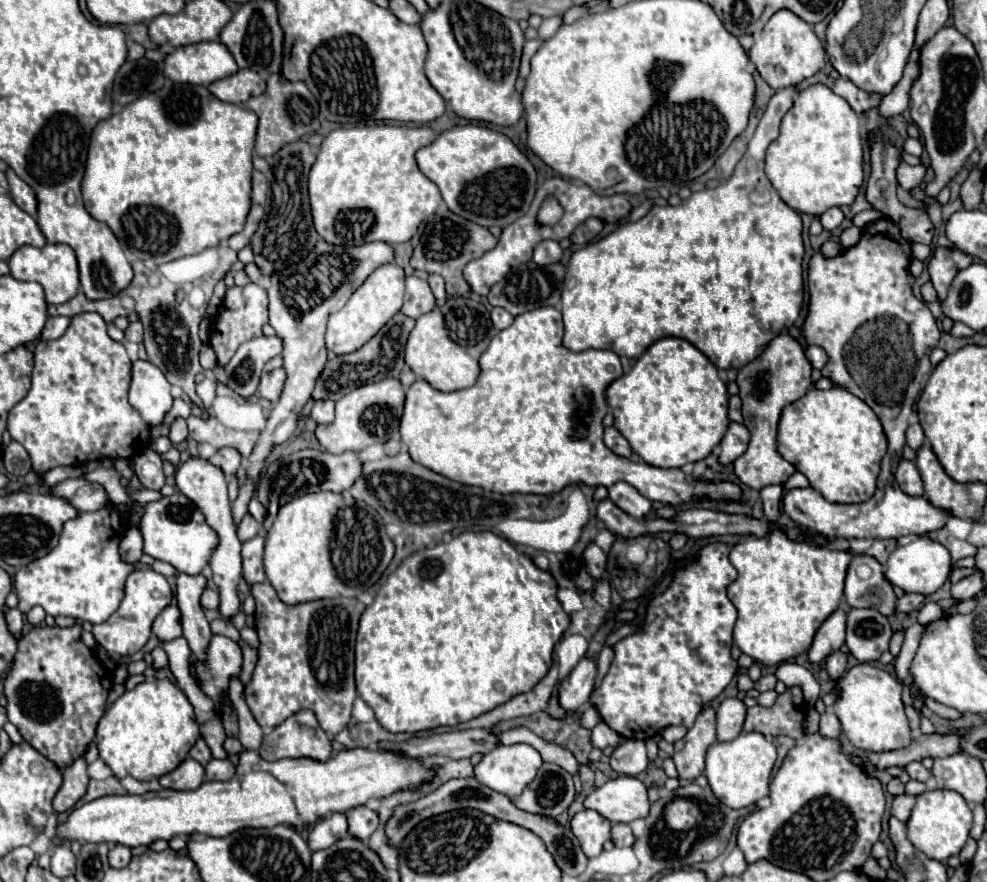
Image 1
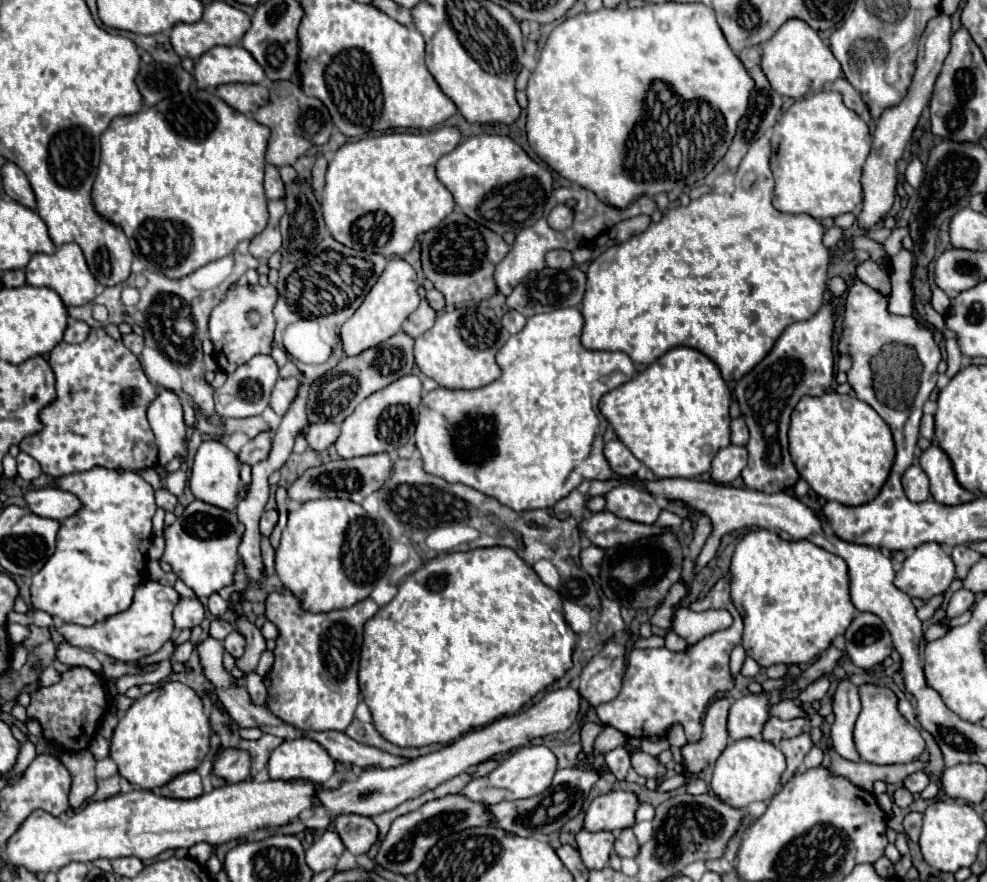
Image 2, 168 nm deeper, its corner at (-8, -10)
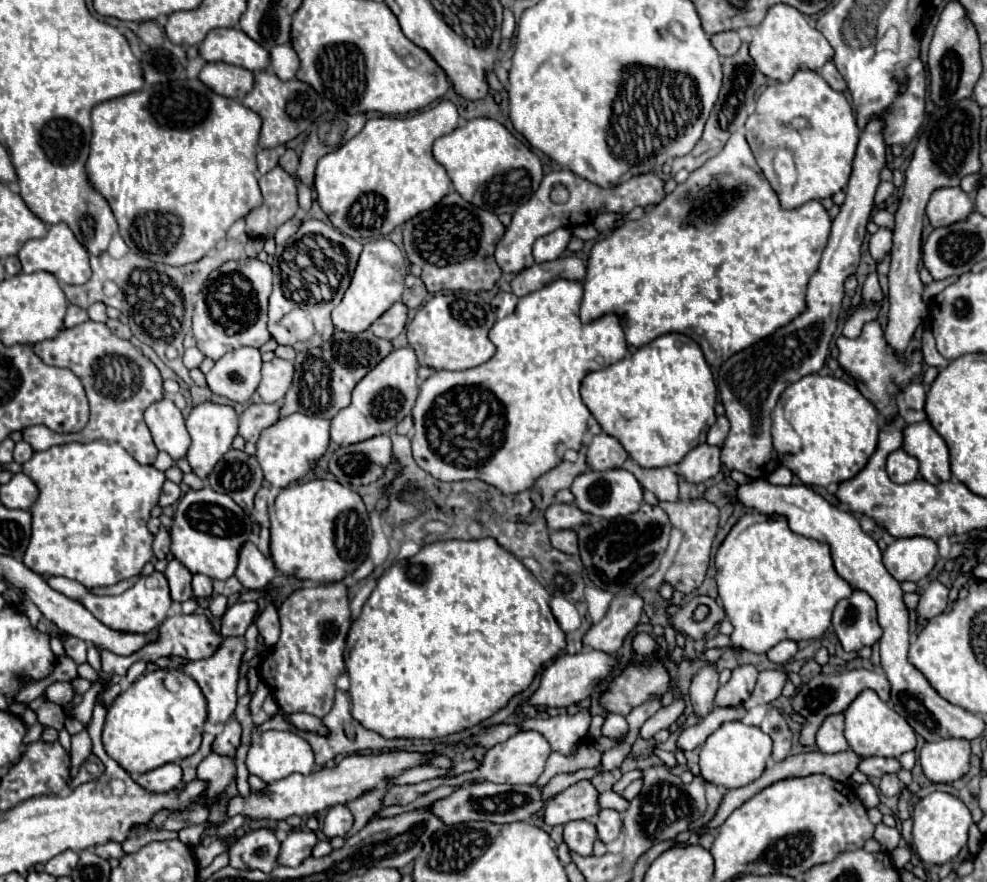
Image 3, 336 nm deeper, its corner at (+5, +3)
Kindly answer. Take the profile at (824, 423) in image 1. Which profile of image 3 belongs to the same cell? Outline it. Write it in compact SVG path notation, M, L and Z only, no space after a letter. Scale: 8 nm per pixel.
M809 374L789 384L773 414L773 446L783 466L801 478L803 484L829 486L857 476L879 442L881 414L851 384L833 378Z

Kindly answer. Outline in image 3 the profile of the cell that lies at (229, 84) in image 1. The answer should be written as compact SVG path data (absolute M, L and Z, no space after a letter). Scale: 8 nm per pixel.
M223 62L205 64L199 74L199 80L213 92L227 98L241 100L247 92L253 90L253 74L249 70Z

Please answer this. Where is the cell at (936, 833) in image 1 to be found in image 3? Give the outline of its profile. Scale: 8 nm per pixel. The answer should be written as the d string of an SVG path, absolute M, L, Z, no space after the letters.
M933 792L921 798L913 810L913 848L925 864L943 864L957 856L957 852L967 844L967 830L971 826L969 808L953 794Z

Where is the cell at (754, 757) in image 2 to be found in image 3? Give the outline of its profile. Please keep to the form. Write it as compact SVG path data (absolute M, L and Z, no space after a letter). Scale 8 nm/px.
M739 720L725 722L701 746L701 752L699 752L701 776L715 786L741 788L755 782L765 772L769 756L771 756L771 738L761 728L745 726Z

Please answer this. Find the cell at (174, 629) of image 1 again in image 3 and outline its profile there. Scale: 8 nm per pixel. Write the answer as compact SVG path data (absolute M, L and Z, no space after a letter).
M171 560L167 564L165 578L169 582L173 602L185 602L185 600L189 600L193 596L193 590L191 590L191 578L193 576L185 566L179 566L179 562Z

